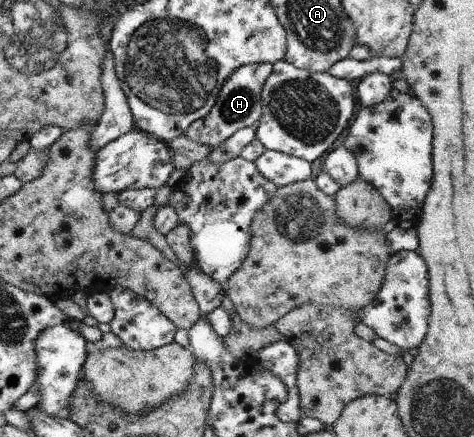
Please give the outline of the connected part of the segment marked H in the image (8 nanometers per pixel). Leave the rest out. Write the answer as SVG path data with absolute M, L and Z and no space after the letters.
M269 63L246 64L233 70L219 89L217 99L211 110L203 118L191 122L183 135L193 142L199 142L199 144L213 149L229 138L233 132L237 132L239 128L254 127L261 114L260 92L271 71L272 64Z

